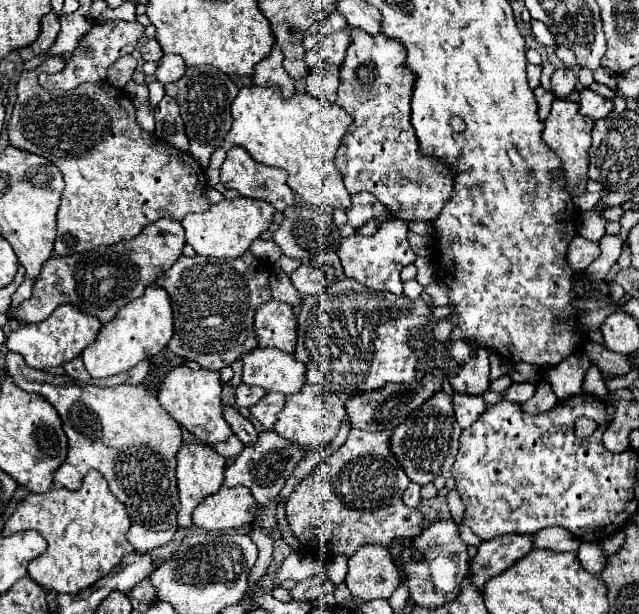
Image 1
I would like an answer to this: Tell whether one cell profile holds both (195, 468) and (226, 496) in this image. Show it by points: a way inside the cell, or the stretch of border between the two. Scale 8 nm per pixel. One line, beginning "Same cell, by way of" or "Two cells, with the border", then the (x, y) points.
Two cells, with the border (193, 525), (192, 514), (197, 505), (202, 503), (205, 497), (216, 493), (222, 485)

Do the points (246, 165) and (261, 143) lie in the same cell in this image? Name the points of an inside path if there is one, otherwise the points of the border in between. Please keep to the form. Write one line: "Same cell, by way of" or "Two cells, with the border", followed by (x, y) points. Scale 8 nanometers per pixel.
Two cells, with the border (229, 145), (242, 147), (260, 164), (284, 169), (284, 172), (288, 173), (288, 188), (291, 188), (292, 192), (296, 194)

